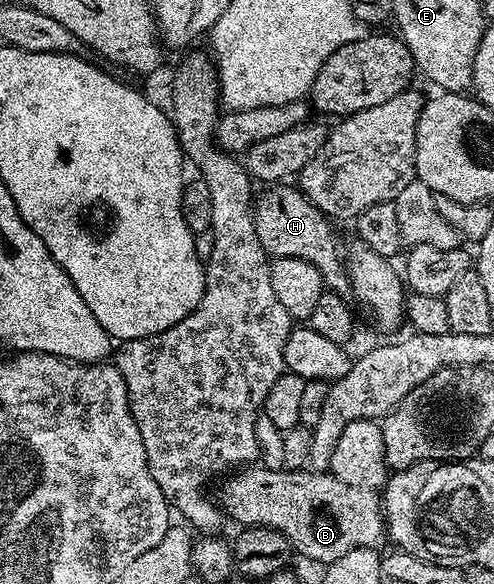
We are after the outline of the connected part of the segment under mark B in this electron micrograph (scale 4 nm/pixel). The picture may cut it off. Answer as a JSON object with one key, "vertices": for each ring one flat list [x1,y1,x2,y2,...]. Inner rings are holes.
{"vertices":[[250,464,223,477,221,482,222,491,216,494,216,501,227,519,235,518,242,528,267,526,285,534,297,553,299,550,314,562,329,564,356,548,378,550,381,542,387,541,379,491,352,488,352,484,336,480,329,472]]}

